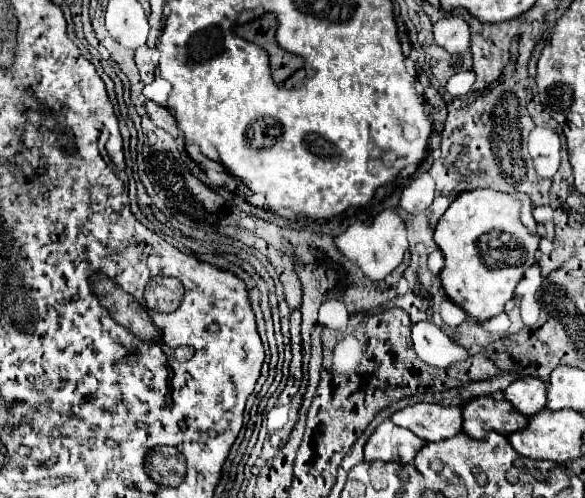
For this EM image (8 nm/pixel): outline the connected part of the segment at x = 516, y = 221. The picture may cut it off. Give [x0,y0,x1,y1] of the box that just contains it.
[435,188,539,322]

